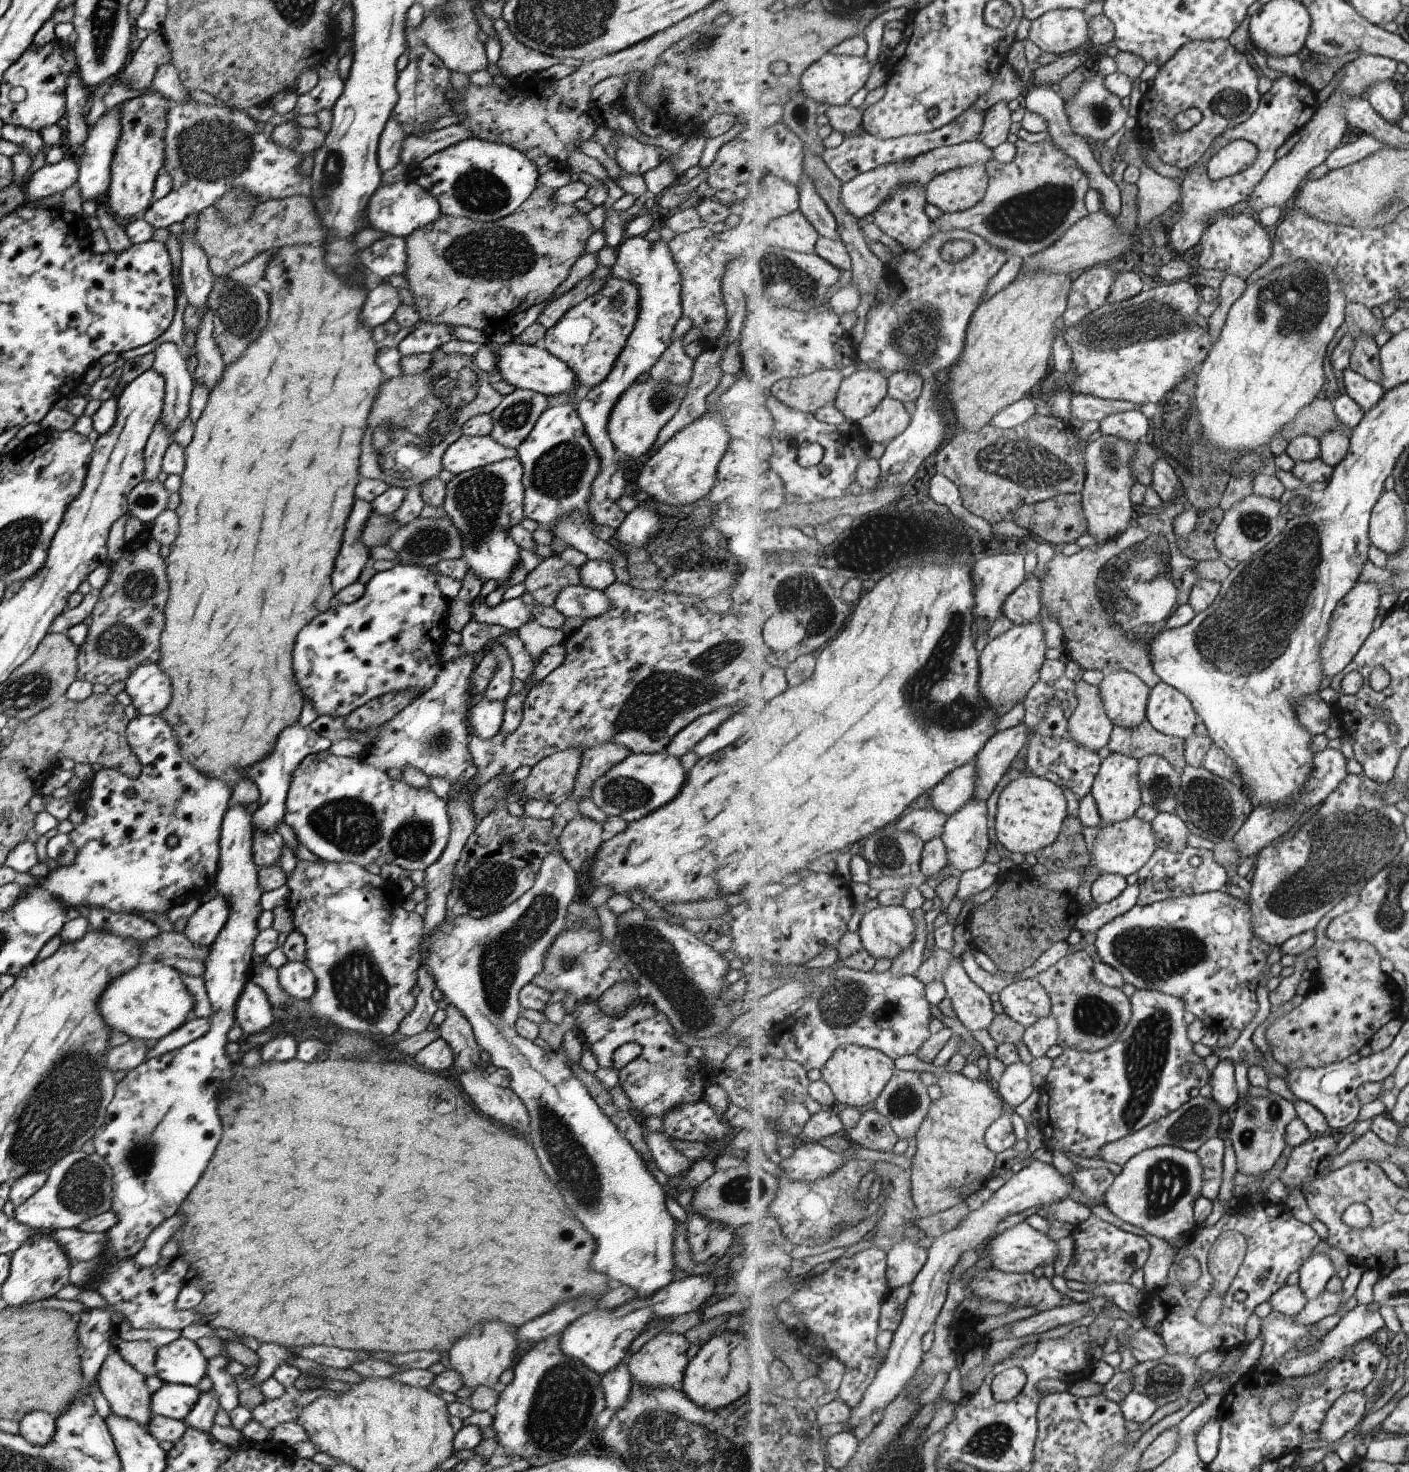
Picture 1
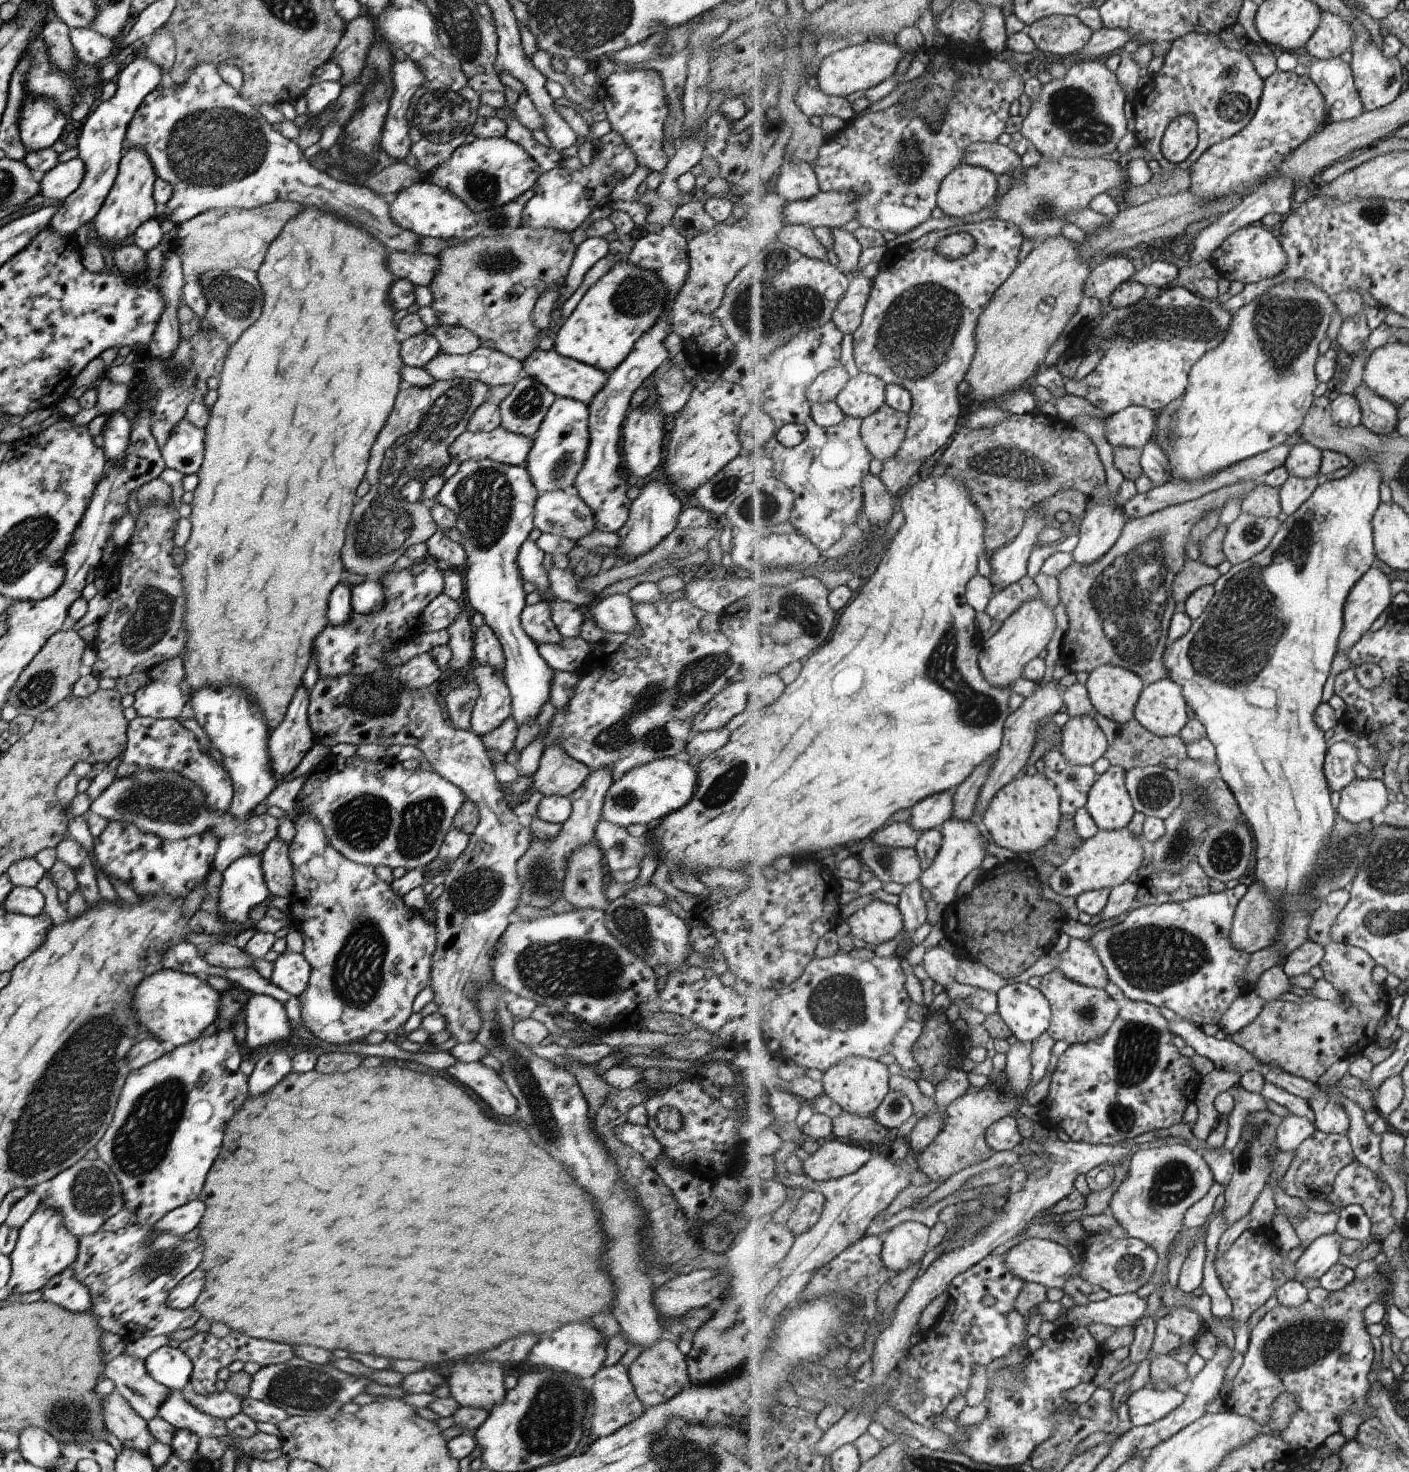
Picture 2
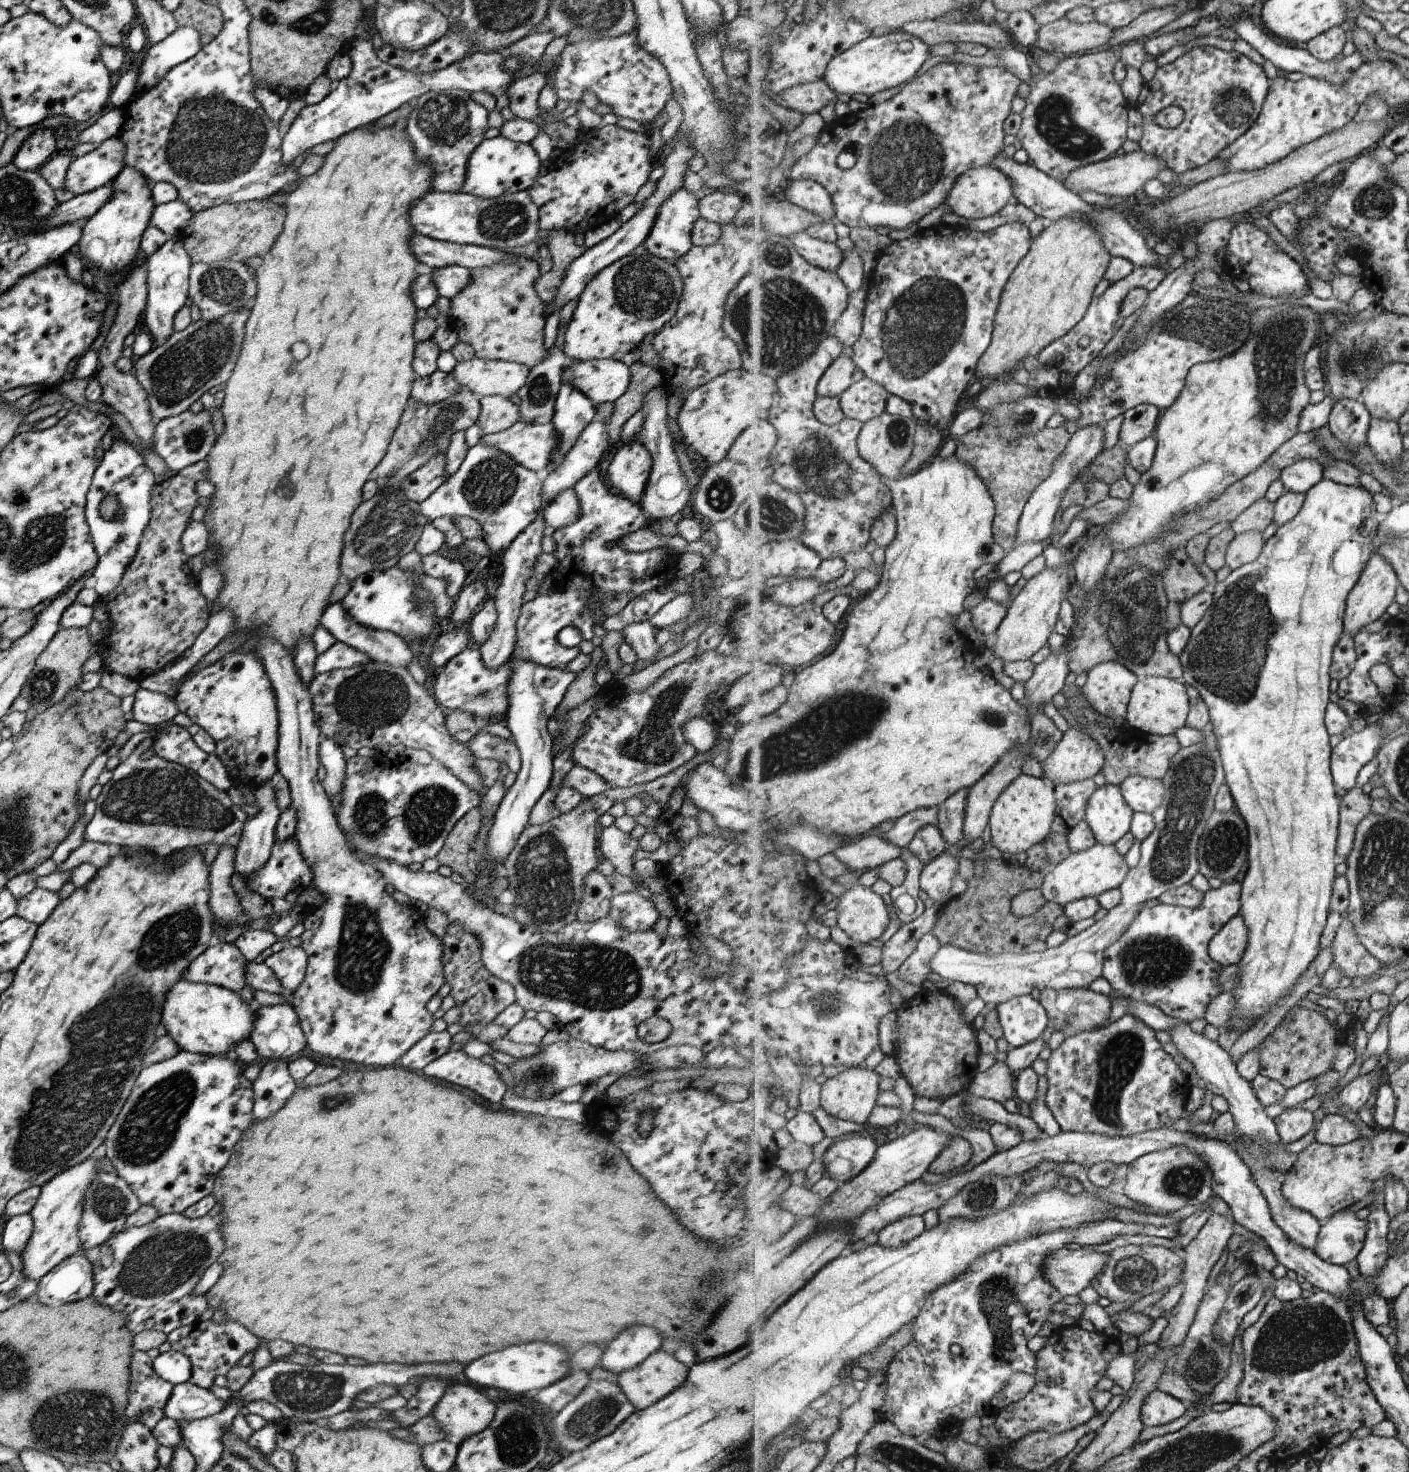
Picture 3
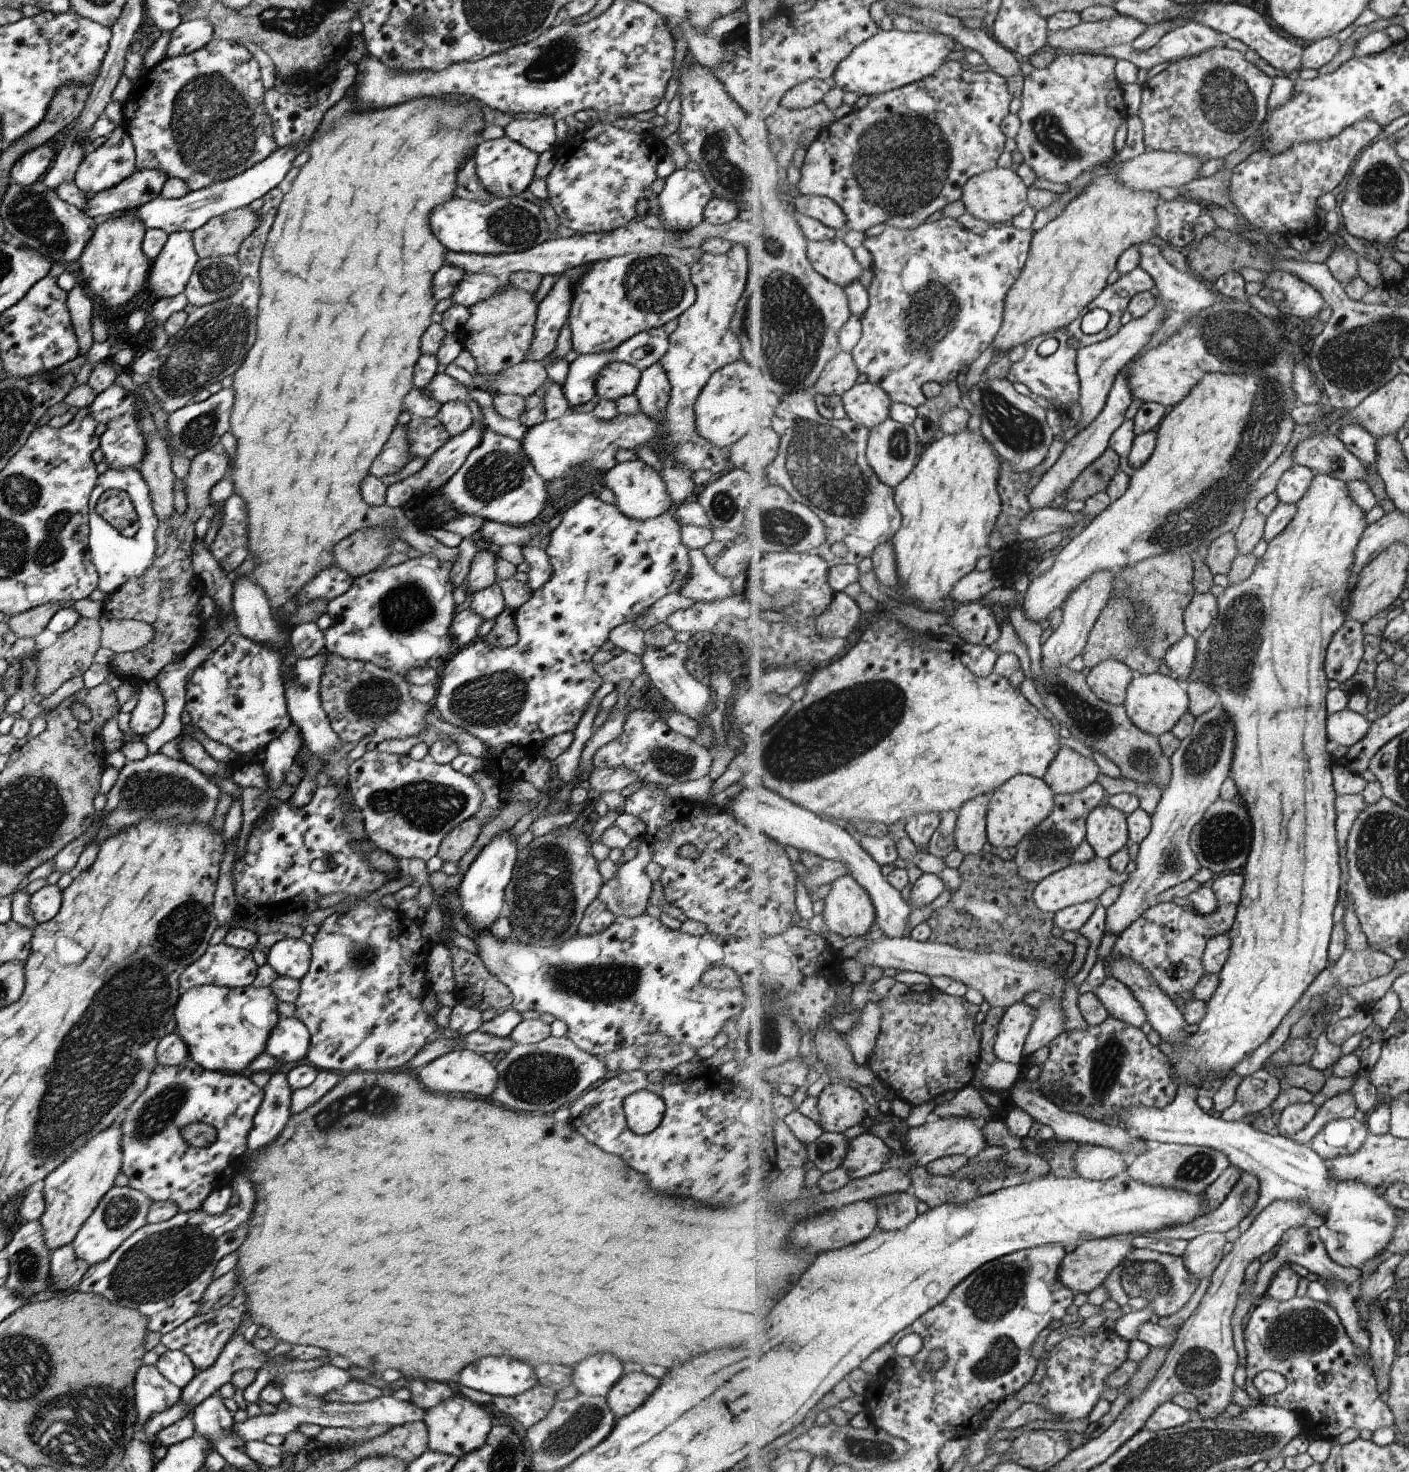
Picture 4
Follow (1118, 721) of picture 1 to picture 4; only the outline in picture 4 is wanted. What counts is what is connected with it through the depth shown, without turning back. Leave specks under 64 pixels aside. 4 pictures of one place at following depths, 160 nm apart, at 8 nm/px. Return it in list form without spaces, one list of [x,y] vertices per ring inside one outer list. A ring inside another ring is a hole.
[[[1109,659],[1090,670],[1088,683],[1101,700],[1124,705],[1135,676],[1135,671],[1126,662]]]

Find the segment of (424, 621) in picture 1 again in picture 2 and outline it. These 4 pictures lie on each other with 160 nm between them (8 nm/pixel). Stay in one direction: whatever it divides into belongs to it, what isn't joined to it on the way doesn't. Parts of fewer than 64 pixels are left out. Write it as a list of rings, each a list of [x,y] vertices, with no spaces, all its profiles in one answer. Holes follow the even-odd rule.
[[[428,559],[415,560],[411,566],[393,572],[389,569],[377,576],[383,589],[383,604],[380,609],[369,611],[367,614],[351,613],[350,619],[344,623],[337,623],[331,626],[327,623],[311,641],[311,658],[315,658],[317,666],[318,679],[328,679],[341,677],[342,675],[365,675],[377,671],[395,674],[397,667],[391,668],[384,661],[384,654],[393,651],[397,646],[405,645],[418,640],[423,634],[420,621],[423,609],[429,604],[432,598],[435,598],[442,592],[442,572],[440,567]]]

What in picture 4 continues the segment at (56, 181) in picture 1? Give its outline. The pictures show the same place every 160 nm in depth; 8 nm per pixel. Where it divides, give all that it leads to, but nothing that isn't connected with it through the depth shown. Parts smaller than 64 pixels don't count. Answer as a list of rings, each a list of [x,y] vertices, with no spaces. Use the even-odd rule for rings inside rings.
[[[118,125],[103,144],[80,160],[73,182],[82,193],[95,194],[118,185],[134,171],[131,139]]]

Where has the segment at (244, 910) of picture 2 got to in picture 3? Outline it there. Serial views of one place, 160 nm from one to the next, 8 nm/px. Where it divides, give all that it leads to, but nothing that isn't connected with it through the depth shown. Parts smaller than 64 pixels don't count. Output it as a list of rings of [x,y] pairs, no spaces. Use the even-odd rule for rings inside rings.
[[[274,780],[264,783],[253,790],[259,812],[246,818],[235,847],[233,868],[243,882],[266,863],[274,843],[274,826],[281,811],[277,809],[273,800],[273,782]]]

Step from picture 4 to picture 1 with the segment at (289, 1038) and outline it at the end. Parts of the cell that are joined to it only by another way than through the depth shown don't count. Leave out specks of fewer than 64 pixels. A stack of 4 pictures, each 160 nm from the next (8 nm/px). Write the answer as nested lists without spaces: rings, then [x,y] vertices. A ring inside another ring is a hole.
[[[250,980],[244,984],[242,993],[239,994],[237,1002],[235,1003],[234,1018],[237,1026],[239,1026],[245,1036],[255,1034],[265,1030],[274,1020],[272,1008],[260,986],[253,984]]]

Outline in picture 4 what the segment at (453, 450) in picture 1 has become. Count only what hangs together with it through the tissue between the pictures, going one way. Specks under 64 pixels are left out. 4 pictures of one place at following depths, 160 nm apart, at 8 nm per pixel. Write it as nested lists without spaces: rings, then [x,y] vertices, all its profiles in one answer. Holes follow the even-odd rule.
[[[730,243],[727,252],[723,254],[702,253],[696,262],[688,266],[689,278],[693,285],[696,297],[677,317],[675,330],[668,334],[667,350],[661,355],[657,364],[662,368],[670,384],[670,393],[666,409],[662,418],[656,419],[645,416],[641,411],[638,414],[626,415],[618,414],[613,420],[602,421],[595,418],[592,413],[577,413],[567,411],[556,419],[544,419],[542,422],[527,427],[525,434],[518,440],[524,455],[531,463],[533,470],[546,483],[551,479],[573,475],[574,482],[590,481],[596,474],[603,474],[615,463],[613,455],[618,448],[634,450],[637,445],[649,447],[651,452],[664,453],[664,448],[668,448],[668,453],[674,454],[674,465],[679,465],[691,472],[709,470],[713,474],[723,470],[723,464],[727,459],[725,450],[715,448],[710,442],[701,438],[694,427],[693,403],[699,391],[705,386],[711,373],[722,366],[739,360],[739,341],[733,332],[733,314],[735,303],[742,293],[746,279],[746,253],[747,250],[741,243]]]

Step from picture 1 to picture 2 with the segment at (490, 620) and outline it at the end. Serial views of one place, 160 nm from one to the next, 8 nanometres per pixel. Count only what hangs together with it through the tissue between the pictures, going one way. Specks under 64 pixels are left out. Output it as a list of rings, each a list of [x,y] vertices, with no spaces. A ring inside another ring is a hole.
[[[544,600],[534,605],[525,604],[519,613],[519,620],[521,628],[536,646],[558,643],[562,637],[551,622],[549,607]]]

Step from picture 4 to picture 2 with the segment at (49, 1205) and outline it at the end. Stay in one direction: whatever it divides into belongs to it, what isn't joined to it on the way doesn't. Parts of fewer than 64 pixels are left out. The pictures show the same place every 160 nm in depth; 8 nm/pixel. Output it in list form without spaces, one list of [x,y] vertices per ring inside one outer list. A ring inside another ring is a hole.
[[[39,1204],[18,1228],[13,1250],[8,1254],[10,1275],[6,1282],[10,1294],[25,1294],[41,1290],[56,1274],[75,1260],[78,1240],[62,1224],[58,1211]]]

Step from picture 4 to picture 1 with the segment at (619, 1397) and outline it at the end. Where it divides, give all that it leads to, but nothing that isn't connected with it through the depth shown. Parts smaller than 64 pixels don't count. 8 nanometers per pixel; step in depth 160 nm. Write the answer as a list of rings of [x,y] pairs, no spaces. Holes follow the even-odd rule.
[[[658,1333],[645,1344],[639,1347],[629,1358],[626,1367],[633,1384],[641,1387],[679,1387],[682,1381],[682,1374],[688,1363],[685,1352],[689,1348],[689,1343],[683,1334]]]

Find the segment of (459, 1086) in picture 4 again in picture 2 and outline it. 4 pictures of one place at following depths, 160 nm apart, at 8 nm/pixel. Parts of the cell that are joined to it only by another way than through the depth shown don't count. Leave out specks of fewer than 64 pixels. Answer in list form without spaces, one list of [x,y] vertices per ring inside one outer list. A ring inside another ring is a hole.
[[[479,1061],[459,1062],[445,1070],[460,1086],[467,1086],[473,1090],[495,1116],[511,1116],[516,1111],[515,1097],[509,1092],[507,1085],[496,1076],[489,1067],[482,1065]]]

